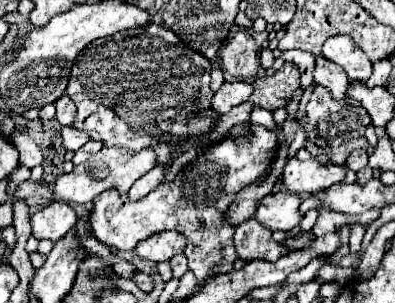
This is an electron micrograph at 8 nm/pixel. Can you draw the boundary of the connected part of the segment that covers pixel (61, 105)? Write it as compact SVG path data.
M63 94L57 102L55 102L55 106L57 106L57 122L61 122L61 124L73 124L73 120L75 120L75 104L71 102L71 98L67 96L67 94Z

